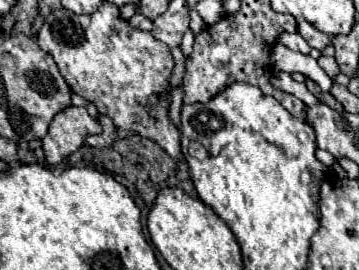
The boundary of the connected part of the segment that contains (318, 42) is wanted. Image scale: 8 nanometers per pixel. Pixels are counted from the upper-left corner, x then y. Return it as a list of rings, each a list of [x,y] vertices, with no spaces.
[[[301,20],[301,22],[297,24],[297,32],[307,40],[307,44],[309,44],[311,48],[323,50],[325,46],[331,44],[331,38],[329,38],[325,32],[319,32],[315,26],[311,26],[311,24],[305,22],[305,20]]]

